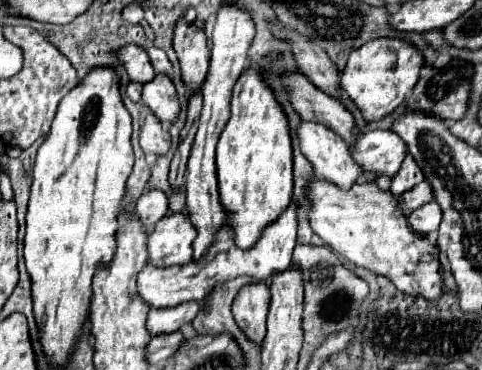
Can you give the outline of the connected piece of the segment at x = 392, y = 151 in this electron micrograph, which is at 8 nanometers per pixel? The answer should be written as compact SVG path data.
M390 129L362 135L352 149L354 161L358 161L366 173L384 173L390 177L398 173L406 153L406 143Z

